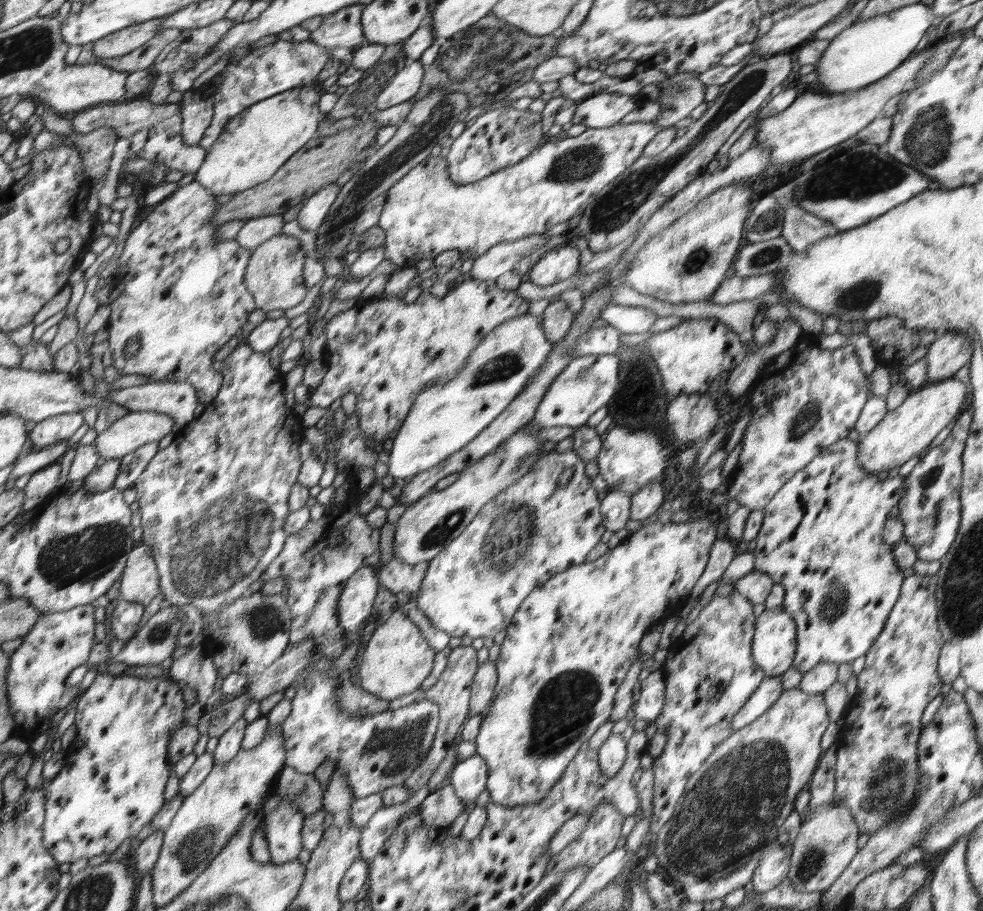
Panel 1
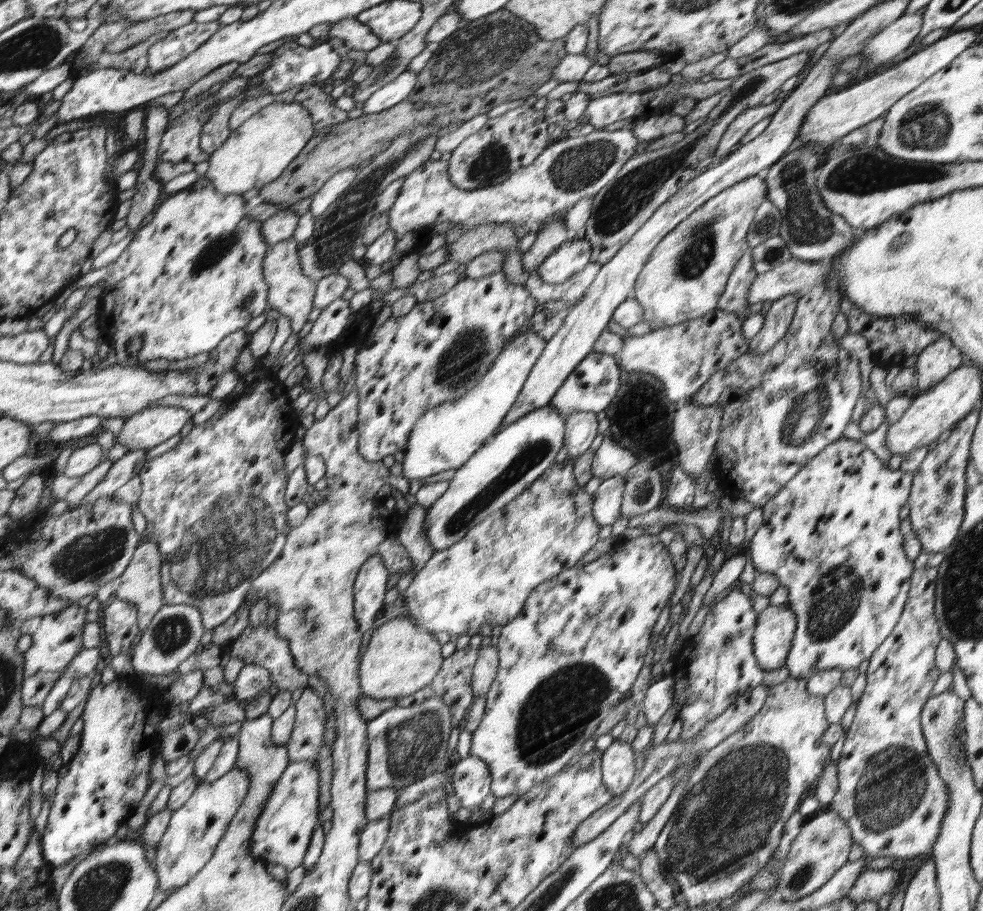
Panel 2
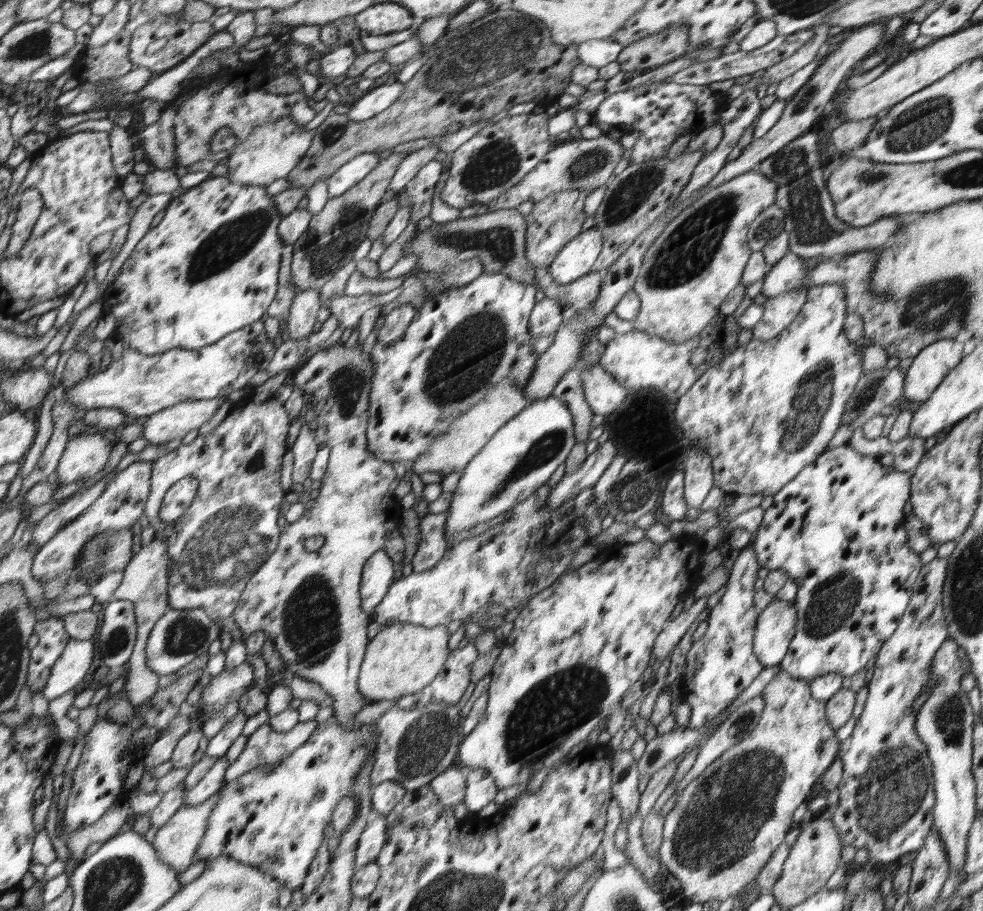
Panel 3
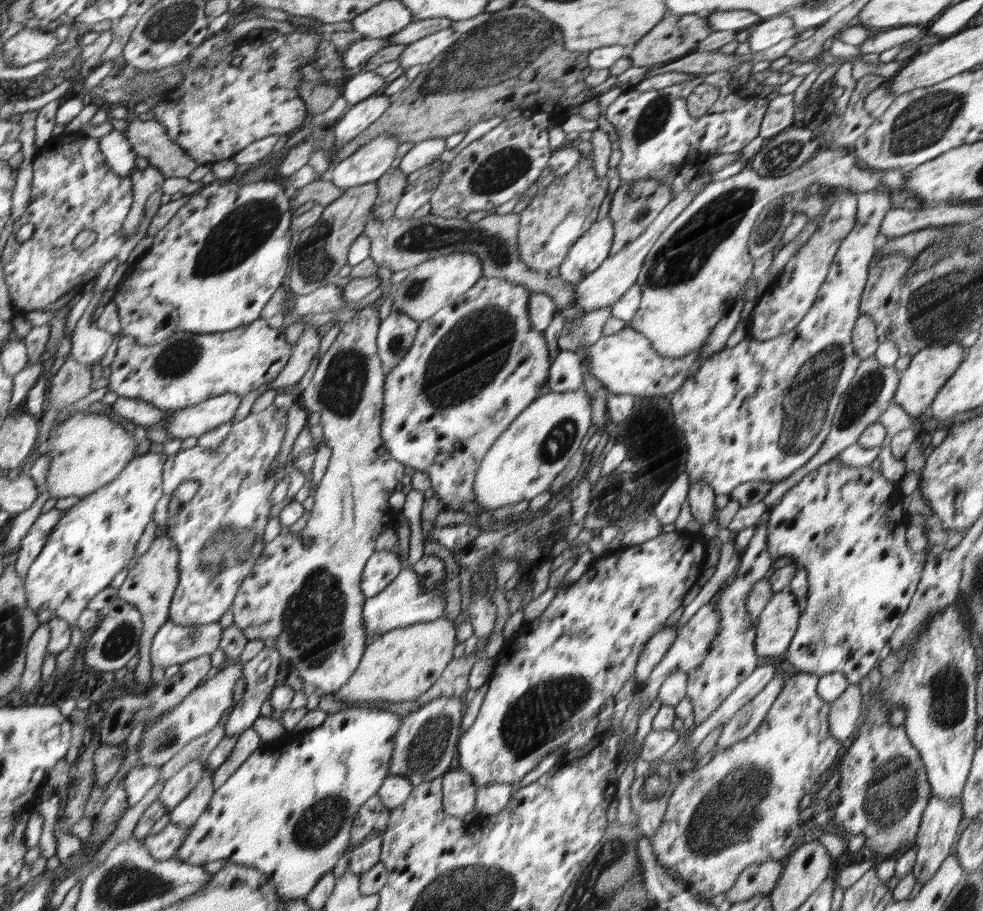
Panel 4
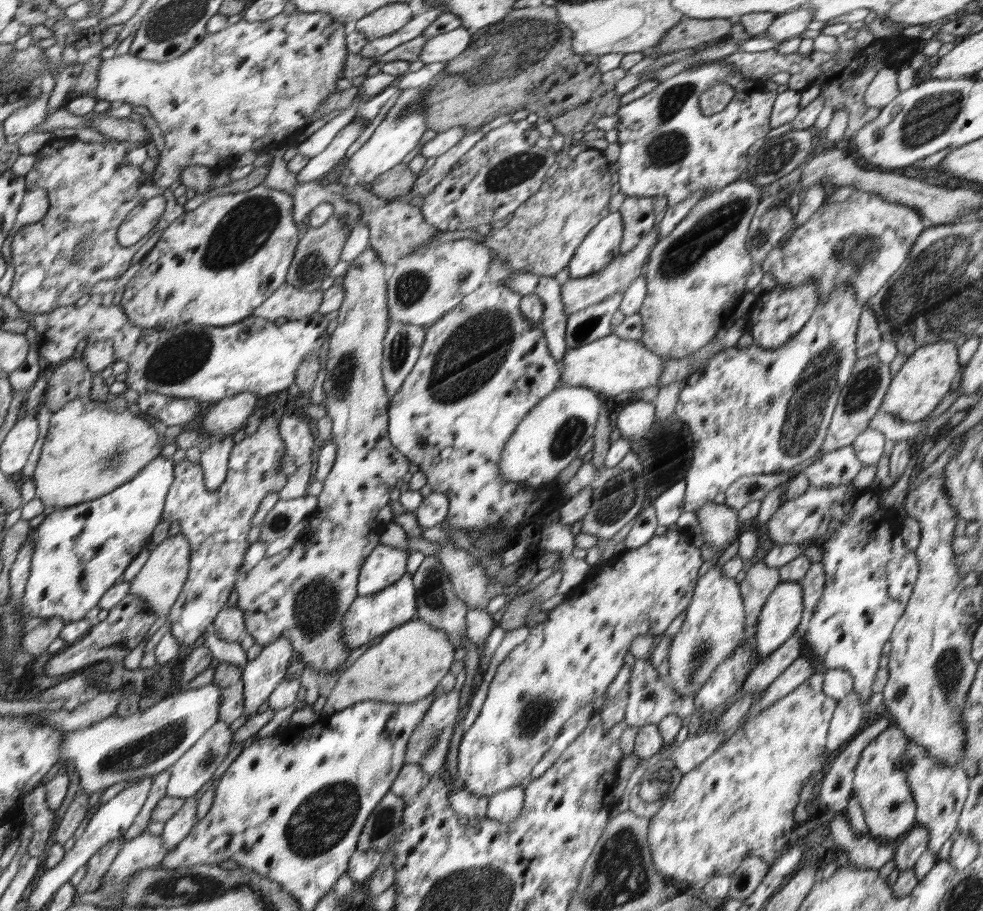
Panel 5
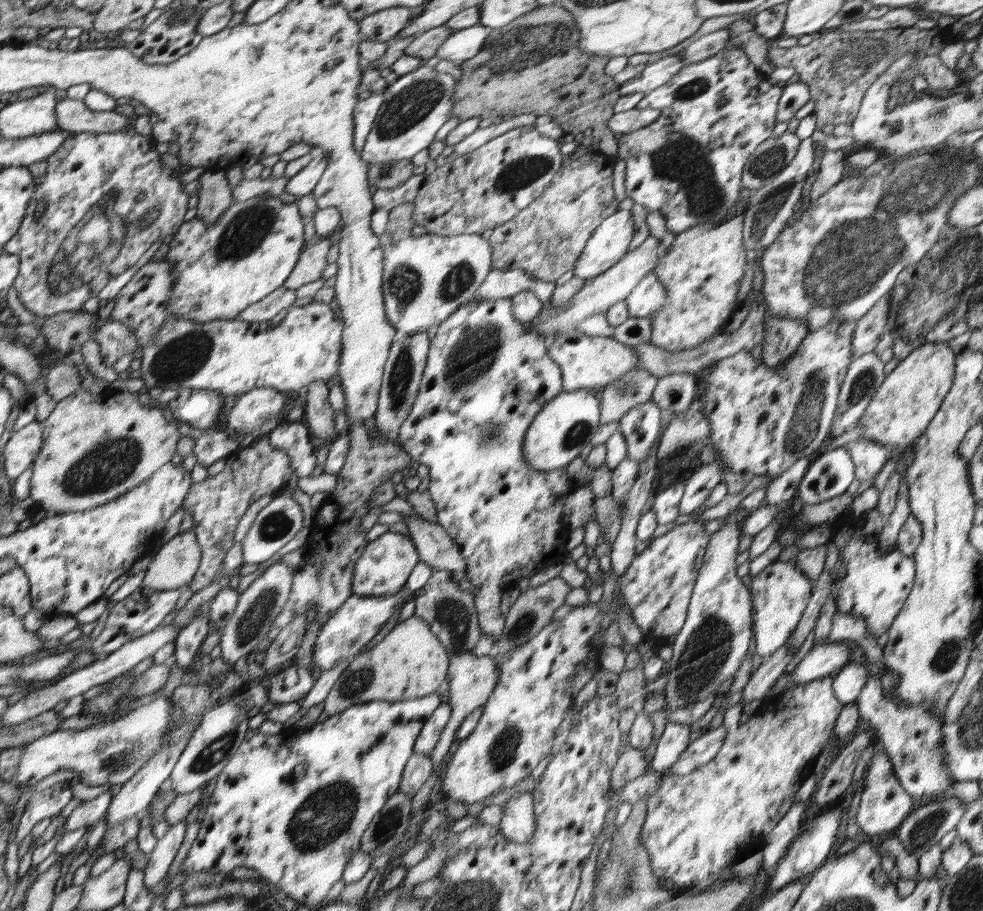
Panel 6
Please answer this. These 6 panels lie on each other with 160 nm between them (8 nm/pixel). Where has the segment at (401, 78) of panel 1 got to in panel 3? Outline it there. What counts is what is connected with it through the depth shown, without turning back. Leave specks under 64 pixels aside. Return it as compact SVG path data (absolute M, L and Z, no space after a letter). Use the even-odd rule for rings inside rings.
M394 79L376 86L357 102L352 101L351 109L347 114L349 120L363 121L376 116L396 102L403 89L404 84L396 82Z

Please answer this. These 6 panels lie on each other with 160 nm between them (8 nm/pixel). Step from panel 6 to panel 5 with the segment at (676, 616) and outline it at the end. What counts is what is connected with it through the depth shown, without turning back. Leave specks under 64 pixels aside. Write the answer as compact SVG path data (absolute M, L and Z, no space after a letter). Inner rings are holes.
M679 529L676 531L667 531L663 536L654 536L647 544L644 544L644 546L626 550L621 556L617 557L617 559L613 559L609 563L601 564L601 571L598 576L592 580L588 579L582 581L578 586L575 586L570 594L568 594L567 598L549 612L547 620L531 629L530 635L526 640L524 640L522 644L517 645L516 648L502 660L489 684L489 689L480 714L476 717L472 726L466 731L466 734L464 734L459 742L459 750L457 752L457 782L461 785L461 788L467 789L476 796L486 795L489 797L496 795L497 792L508 791L509 788L520 786L522 780L524 780L526 776L531 776L532 768L538 764L538 760L548 752L548 748L552 746L552 742L554 742L556 736L560 734L562 726L568 722L568 718L574 716L574 713L578 712L580 706L596 702L600 696L607 692L608 686L612 684L619 670L625 664L624 656L626 656L626 653L629 651L632 641L645 637L654 638L656 635L663 634L670 626L672 620L689 607L695 591L695 586L698 582L699 569L702 564L704 564L701 549L692 546L691 535L692 532Z

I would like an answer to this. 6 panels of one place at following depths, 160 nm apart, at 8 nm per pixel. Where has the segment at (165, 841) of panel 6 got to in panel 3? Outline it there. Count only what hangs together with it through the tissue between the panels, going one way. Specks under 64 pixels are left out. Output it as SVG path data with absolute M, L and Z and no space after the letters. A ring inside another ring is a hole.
M226 757L216 759L212 768L208 769L208 774L192 787L190 790L185 791L184 805L197 805L204 802L210 795L220 790L229 778L230 765Z

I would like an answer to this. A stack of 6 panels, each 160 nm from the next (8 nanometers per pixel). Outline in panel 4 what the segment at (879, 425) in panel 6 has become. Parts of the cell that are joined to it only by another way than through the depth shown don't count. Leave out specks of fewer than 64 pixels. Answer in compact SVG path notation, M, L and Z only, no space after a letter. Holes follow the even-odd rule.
M960 343L934 345L920 349L916 354L912 355L908 368L900 373L901 379L893 402L899 404L910 416L919 416L932 404L936 393L954 374L954 371L965 359L965 355L966 349Z

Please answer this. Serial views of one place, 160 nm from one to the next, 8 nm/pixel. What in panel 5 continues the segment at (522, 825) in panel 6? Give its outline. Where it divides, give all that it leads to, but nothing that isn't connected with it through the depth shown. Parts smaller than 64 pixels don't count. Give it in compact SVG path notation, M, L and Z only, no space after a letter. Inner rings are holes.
M521 786L509 788L489 796L487 818L506 824L519 817L525 799L525 790Z

